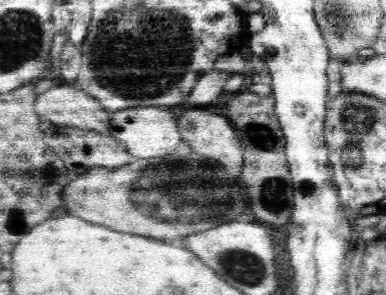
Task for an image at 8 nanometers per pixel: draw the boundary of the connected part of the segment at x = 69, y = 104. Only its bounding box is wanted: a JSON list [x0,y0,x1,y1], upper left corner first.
[34,83,111,132]

